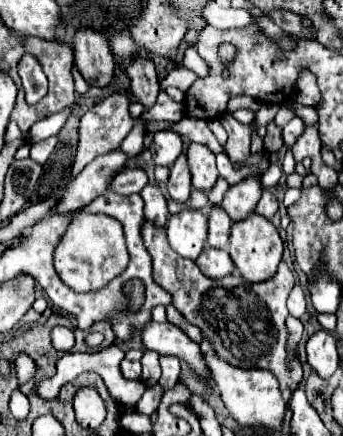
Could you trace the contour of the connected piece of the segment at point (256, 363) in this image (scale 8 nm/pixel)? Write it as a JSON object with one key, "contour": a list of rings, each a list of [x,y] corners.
{"contour":[[[145,219],[141,225],[141,237],[153,261],[155,283],[159,283],[159,287],[169,291],[175,309],[179,309],[189,323],[197,325],[211,339],[221,359],[237,367],[271,369],[279,379],[281,389],[299,387],[303,369],[299,361],[295,361],[289,367],[285,349],[287,341],[285,317],[289,315],[285,303],[289,291],[295,285],[295,277],[287,267],[287,263],[281,263],[277,275],[265,283],[249,283],[237,275],[229,275],[223,279],[209,279],[199,271],[199,267],[191,259],[183,259],[181,255],[175,255],[175,251],[171,251],[165,227],[157,227],[155,223]]]}

